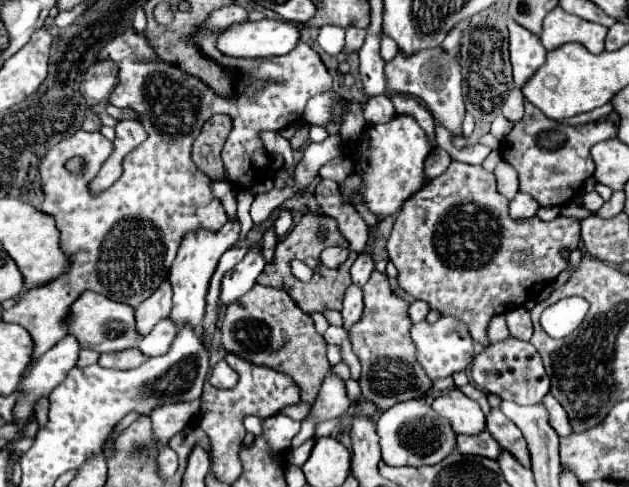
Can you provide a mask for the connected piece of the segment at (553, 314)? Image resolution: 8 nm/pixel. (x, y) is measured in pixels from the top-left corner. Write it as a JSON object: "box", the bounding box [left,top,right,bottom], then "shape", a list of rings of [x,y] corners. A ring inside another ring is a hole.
{"box":[540,297,588,339],"shape":[[[566,297],[546,307],[540,317],[540,323],[550,337],[560,339],[570,335],[582,323],[586,313],[588,313],[588,301],[580,297]]]}

